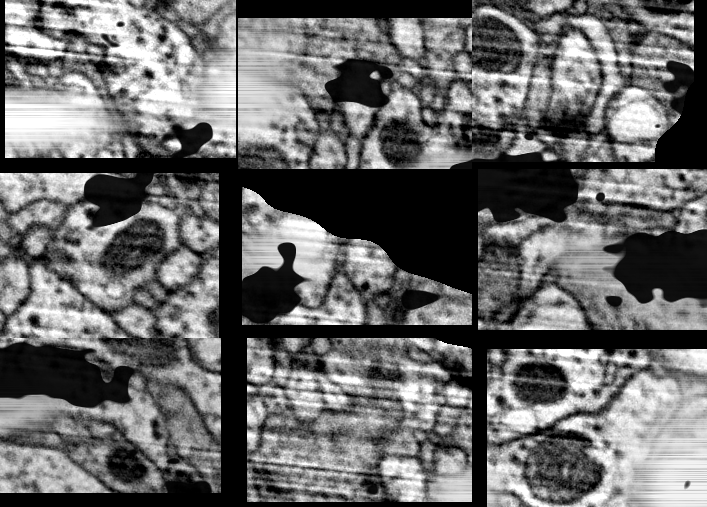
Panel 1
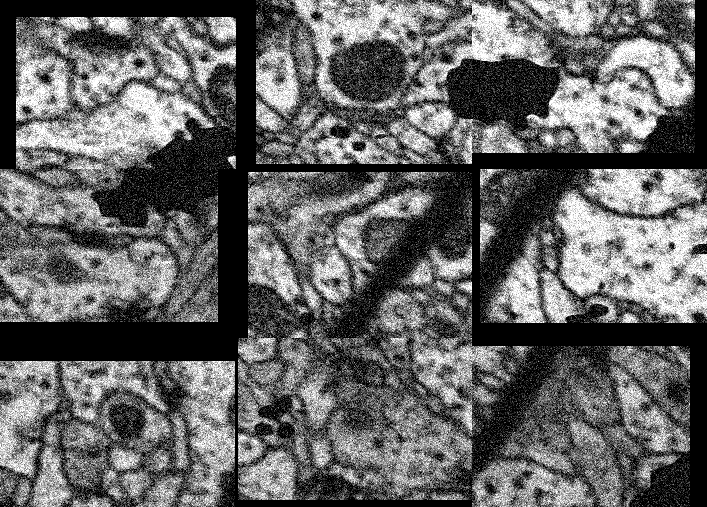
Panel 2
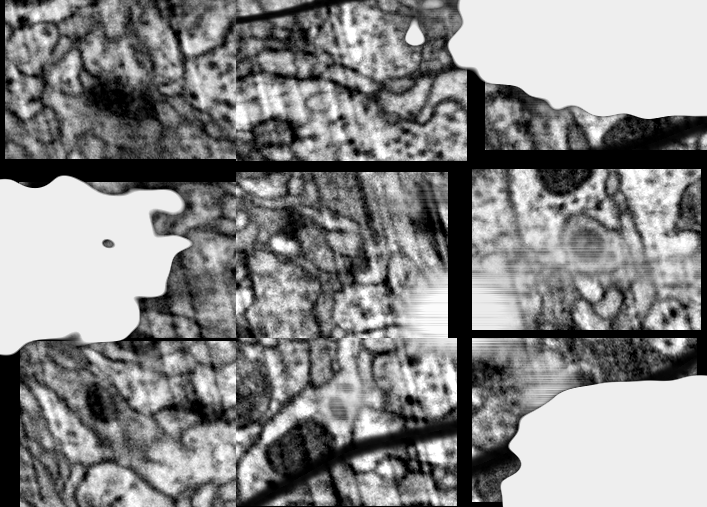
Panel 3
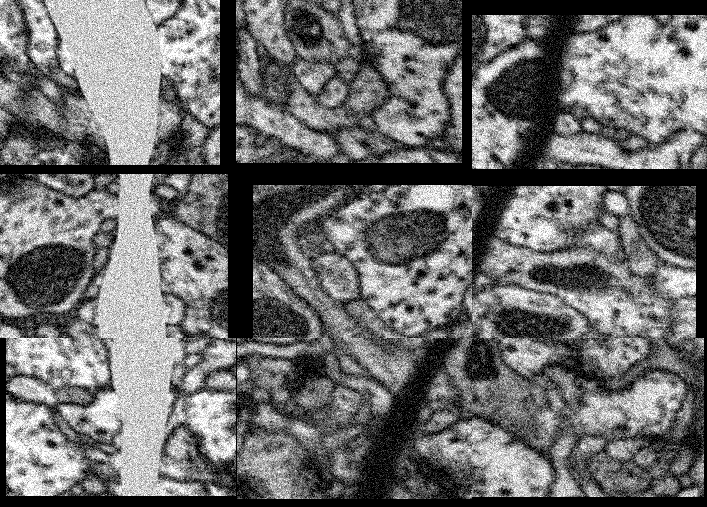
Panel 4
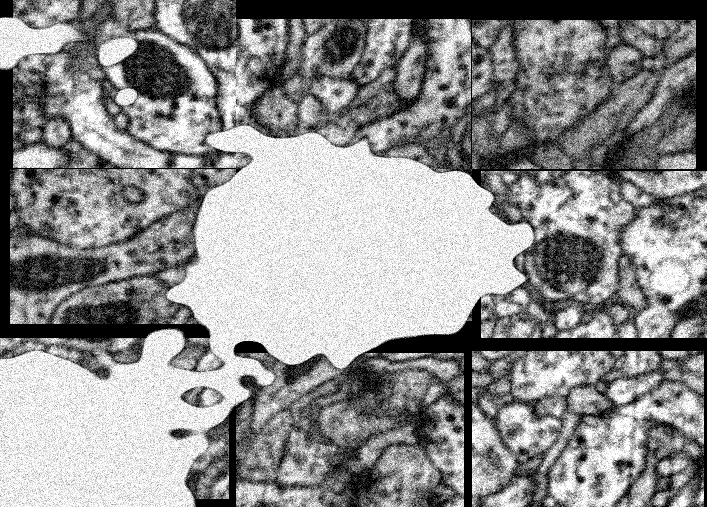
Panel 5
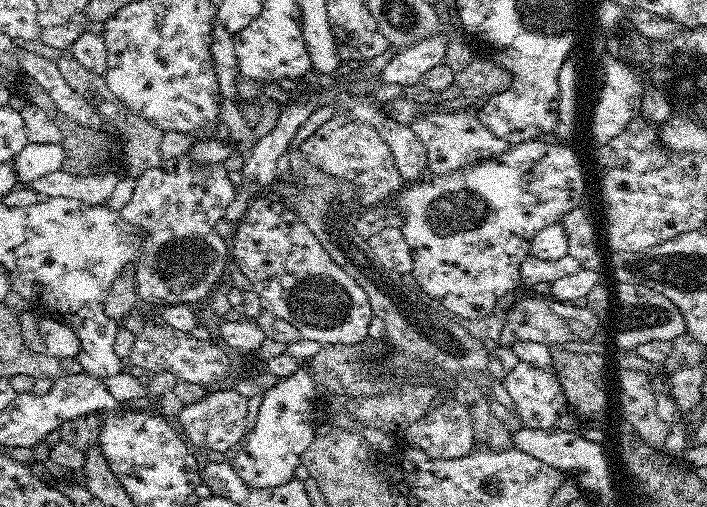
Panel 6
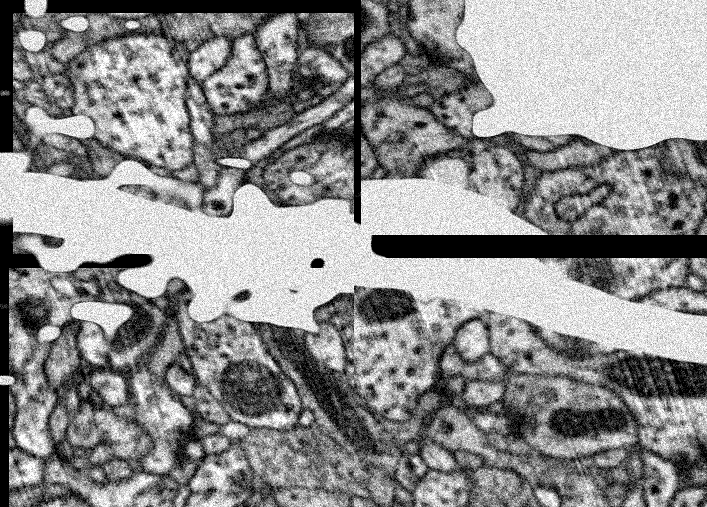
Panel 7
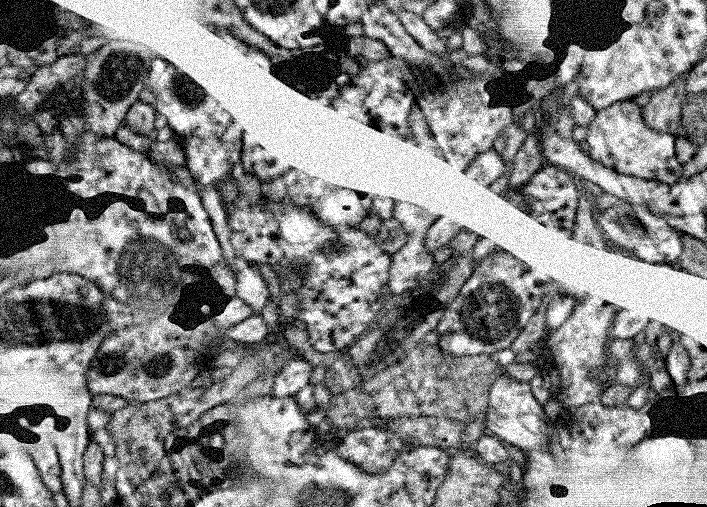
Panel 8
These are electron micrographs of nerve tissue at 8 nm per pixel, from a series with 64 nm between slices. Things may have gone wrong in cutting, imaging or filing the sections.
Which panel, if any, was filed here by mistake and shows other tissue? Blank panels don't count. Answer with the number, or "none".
none

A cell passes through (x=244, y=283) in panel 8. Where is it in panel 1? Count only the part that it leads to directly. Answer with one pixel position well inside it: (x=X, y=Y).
(x=178, y=269)

